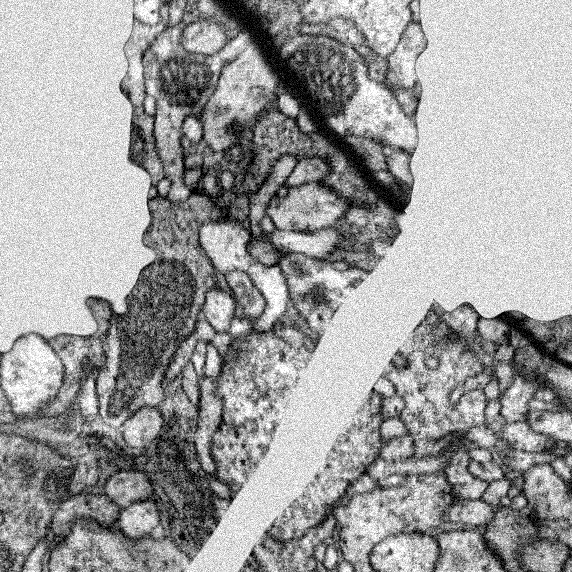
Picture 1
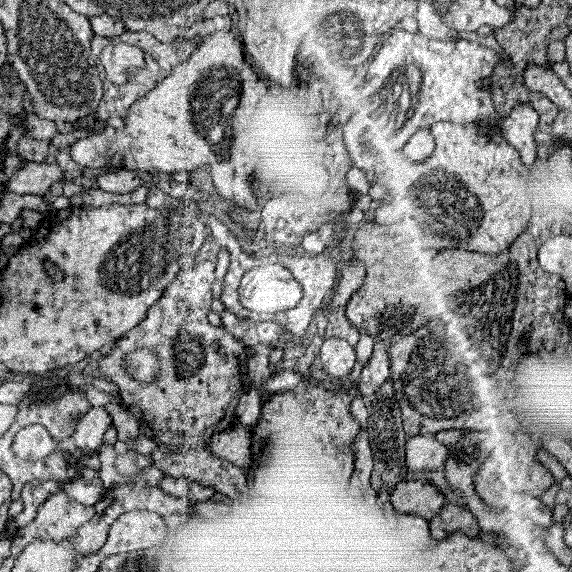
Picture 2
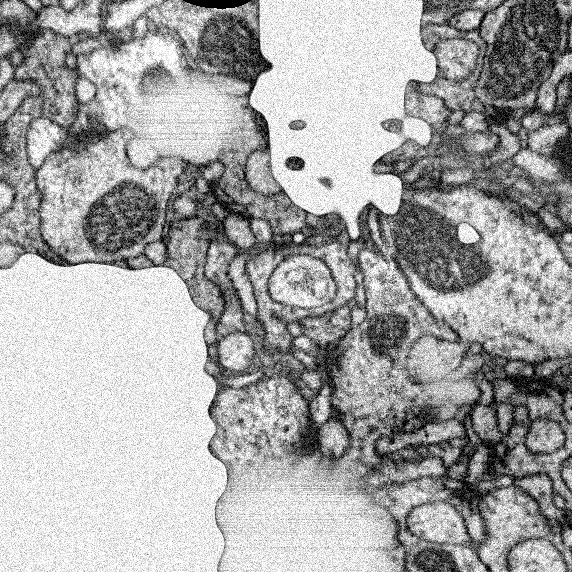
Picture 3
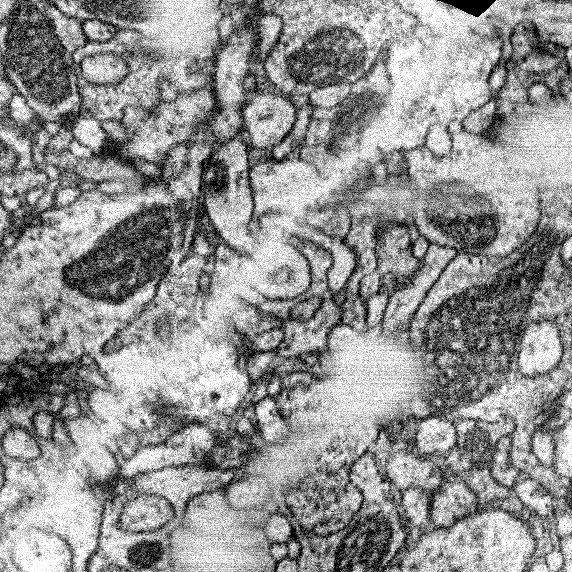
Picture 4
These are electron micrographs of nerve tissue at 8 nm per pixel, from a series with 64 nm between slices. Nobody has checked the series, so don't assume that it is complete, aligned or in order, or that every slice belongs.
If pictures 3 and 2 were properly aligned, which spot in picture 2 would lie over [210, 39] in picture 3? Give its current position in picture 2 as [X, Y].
[357, 32]

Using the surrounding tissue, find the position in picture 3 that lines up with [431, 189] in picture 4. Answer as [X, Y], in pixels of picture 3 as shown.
[148, 198]

